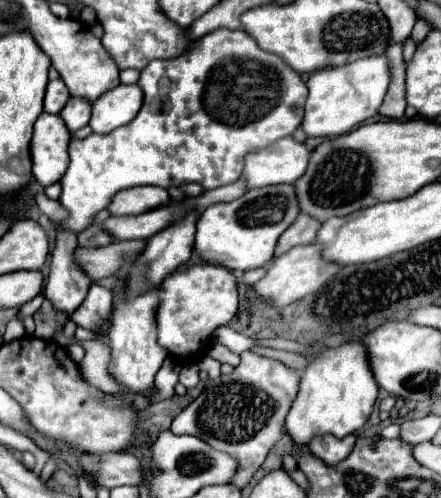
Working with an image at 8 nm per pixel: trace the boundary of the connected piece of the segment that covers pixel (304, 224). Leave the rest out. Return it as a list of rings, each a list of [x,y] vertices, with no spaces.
[[[299,215],[295,219],[295,223],[279,237],[273,259],[277,259],[279,255],[283,255],[285,251],[289,251],[289,249],[293,249],[297,245],[309,245],[319,227],[321,227],[321,223],[317,223],[311,215]]]

